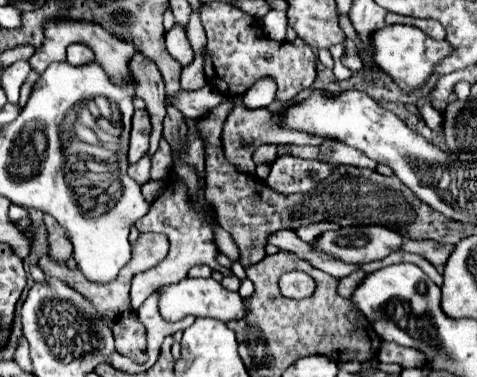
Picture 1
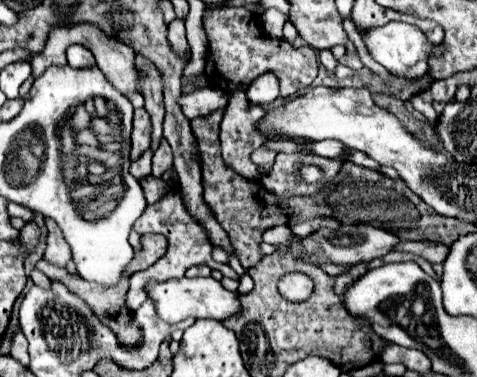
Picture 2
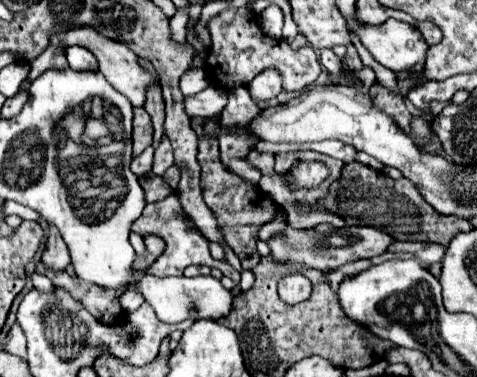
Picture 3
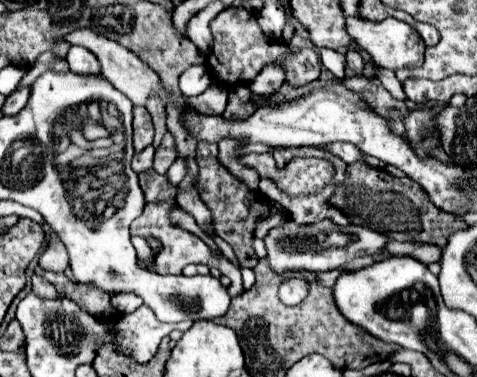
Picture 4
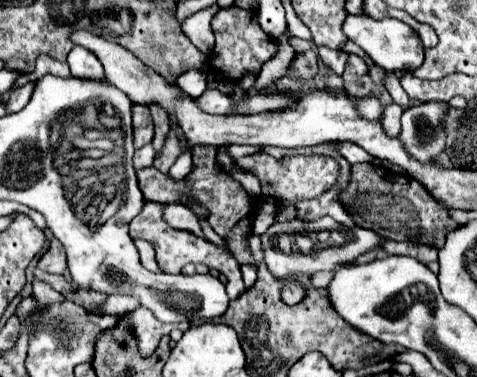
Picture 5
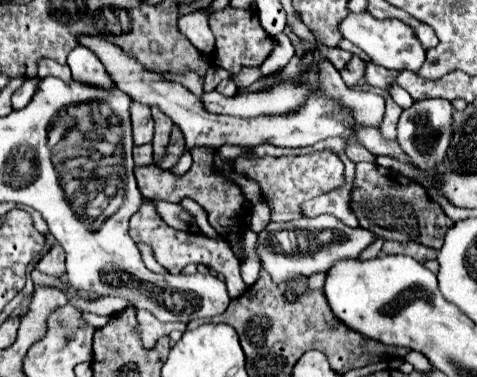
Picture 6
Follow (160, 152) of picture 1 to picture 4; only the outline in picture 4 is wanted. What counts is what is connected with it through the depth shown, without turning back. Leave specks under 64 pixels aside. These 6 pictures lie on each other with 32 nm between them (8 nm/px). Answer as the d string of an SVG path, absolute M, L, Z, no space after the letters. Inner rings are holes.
M168 132L168 136L164 136L164 140L162 140L162 146L156 150L156 156L154 156L154 170L160 172L160 174L166 174L168 168L174 164L176 158L178 158L176 142L174 142L174 136Z

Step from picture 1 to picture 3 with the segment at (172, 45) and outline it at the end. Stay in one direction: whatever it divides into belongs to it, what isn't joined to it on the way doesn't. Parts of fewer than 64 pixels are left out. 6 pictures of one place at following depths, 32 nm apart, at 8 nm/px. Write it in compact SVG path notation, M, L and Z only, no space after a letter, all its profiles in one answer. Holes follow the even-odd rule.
M188 4L184 8L178 8L176 14L170 20L170 24L172 24L172 36L176 40L180 40L180 42L186 40L186 24L188 24L188 12L190 12L190 8L192 8L192 4Z

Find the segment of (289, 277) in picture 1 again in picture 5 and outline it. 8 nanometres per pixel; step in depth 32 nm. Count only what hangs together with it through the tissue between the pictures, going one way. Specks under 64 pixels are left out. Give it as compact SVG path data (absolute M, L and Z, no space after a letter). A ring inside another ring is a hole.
M286 284L284 288L282 288L282 300L286 302L286 304L296 304L296 302L300 302L304 298L304 290L302 290L302 286L300 284Z

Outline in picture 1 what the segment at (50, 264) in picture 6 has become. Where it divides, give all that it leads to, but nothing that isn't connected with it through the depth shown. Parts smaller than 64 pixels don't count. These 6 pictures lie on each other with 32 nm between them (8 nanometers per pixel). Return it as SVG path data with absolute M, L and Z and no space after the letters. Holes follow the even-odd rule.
M44 214L44 224L48 228L48 256L56 262L66 264L68 258L72 256L72 244L68 244L68 238L60 224L48 214Z

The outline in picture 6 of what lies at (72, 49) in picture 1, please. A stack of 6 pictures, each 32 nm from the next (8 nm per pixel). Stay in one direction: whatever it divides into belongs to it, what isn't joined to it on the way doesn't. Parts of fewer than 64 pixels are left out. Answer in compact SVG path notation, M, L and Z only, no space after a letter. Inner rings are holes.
M76 46L70 52L68 66L70 66L72 78L76 82L96 84L96 88L116 88L116 84L112 84L112 78L108 76L108 72L106 72L104 64L98 60L98 56L84 46Z

